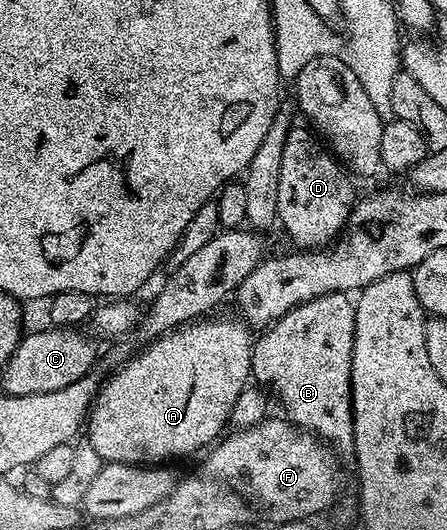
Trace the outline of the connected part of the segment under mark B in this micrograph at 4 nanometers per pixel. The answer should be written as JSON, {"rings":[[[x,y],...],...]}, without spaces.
{"rings":[[[347,293],[323,294],[286,312],[286,316],[269,326],[252,344],[255,385],[273,395],[276,393],[284,409],[281,410],[283,417],[307,430],[333,451],[351,451],[354,440],[352,357],[355,319],[356,303]]]}

